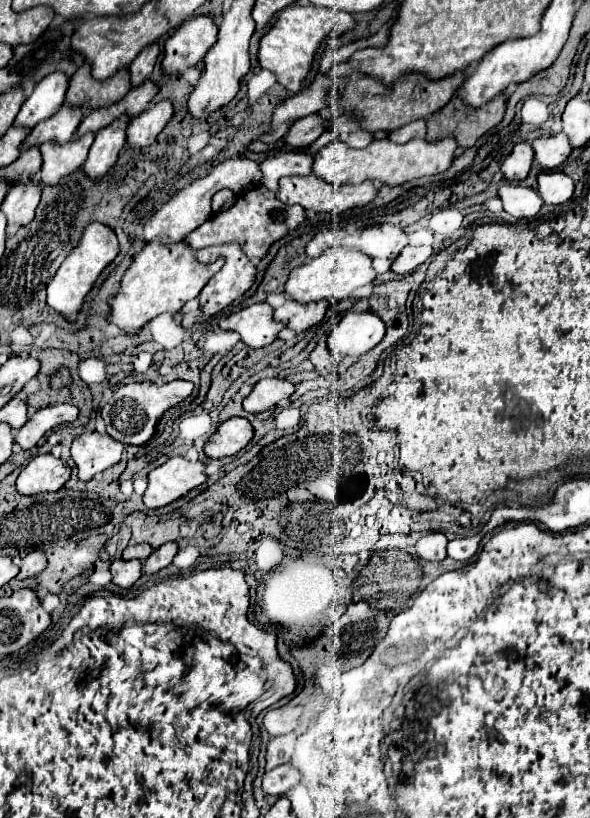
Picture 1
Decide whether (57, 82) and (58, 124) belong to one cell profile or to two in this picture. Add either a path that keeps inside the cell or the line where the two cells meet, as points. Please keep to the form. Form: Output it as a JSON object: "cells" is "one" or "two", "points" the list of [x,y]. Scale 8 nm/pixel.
{"cells":"two","points":[[31,129],[40,122],[52,118],[65,105]]}

